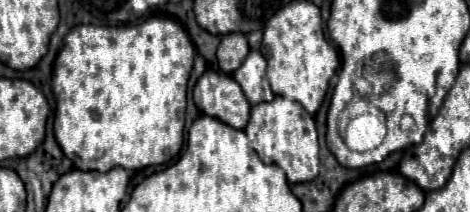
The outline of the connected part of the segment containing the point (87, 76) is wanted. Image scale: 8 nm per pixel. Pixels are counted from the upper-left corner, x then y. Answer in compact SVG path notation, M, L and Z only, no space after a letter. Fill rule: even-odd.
M150 16L136 26L74 26L64 36L64 46L56 56L52 76L52 90L56 96L54 134L74 166L78 170L100 172L114 166L139 171L175 159L184 142L186 84L194 54L194 44L184 26L164 16Z

